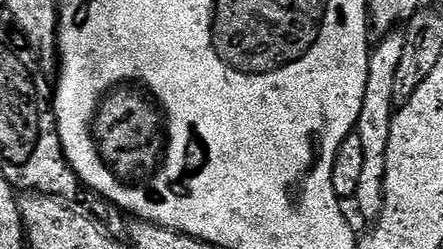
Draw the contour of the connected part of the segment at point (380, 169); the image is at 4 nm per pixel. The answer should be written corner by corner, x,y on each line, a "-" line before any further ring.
397,29
387,32
380,44
371,48
366,73
366,97
362,97
362,113
356,122
354,134
362,137
362,153
366,156
364,168
358,184
354,206
367,221
380,218
386,197
386,151
390,149
390,129
392,117
397,110
394,101
394,76
398,74
398,64
402,62
402,49
408,44
405,32

